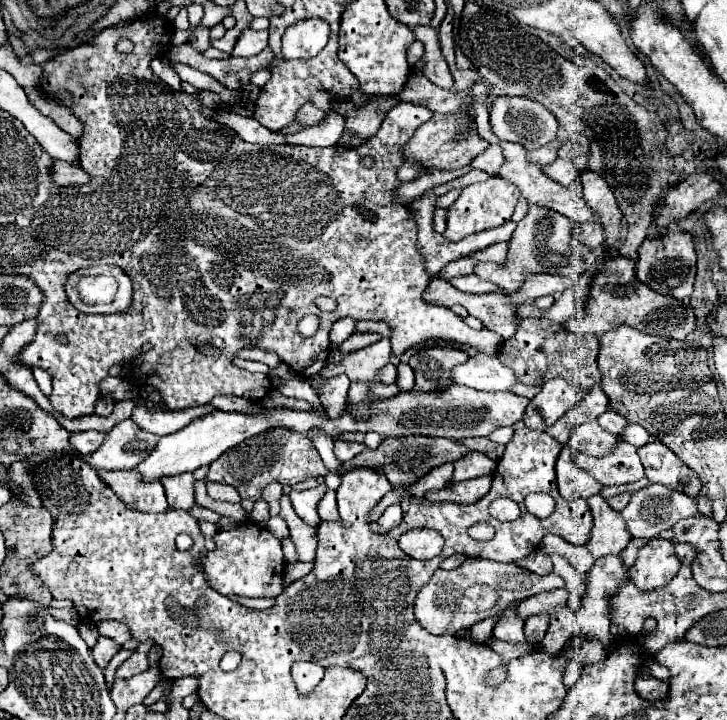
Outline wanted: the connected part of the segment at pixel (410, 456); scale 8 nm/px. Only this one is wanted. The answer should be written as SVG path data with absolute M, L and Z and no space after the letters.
M402 436L402 438L384 438L382 444L376 450L364 450L362 454L354 456L348 462L342 462L338 472L344 474L346 470L354 470L354 468L372 468L382 472L388 482L396 488L408 488L412 484L416 484L420 478L424 478L432 468L446 464L446 462L456 462L460 458L464 458L470 450L466 450L466 446L462 446L460 442L448 440L448 438L430 438L430 436Z

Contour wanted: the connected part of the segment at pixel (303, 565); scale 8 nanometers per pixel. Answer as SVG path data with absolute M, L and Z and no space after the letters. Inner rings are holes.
M296 562L296 564L292 564L292 566L286 568L286 574L292 580L298 580L298 578L304 578L310 570L312 570L312 562Z

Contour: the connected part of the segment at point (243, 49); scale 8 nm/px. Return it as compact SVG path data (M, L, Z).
M248 29L242 32L232 52L233 56L252 57L259 54L268 45L269 29L255 31Z

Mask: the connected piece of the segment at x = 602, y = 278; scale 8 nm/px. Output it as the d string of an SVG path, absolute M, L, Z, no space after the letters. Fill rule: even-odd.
M614 258L606 262L590 290L590 300L588 300L588 316L586 320L570 320L566 326L568 330L576 332L590 332L590 334L604 334L620 324L628 324L640 332L662 336L662 338L676 338L684 340L690 332L696 330L696 316L694 308L686 304L684 300L674 300L672 296L662 296L654 292L650 286L642 284L636 274L634 274L634 260L628 258Z

